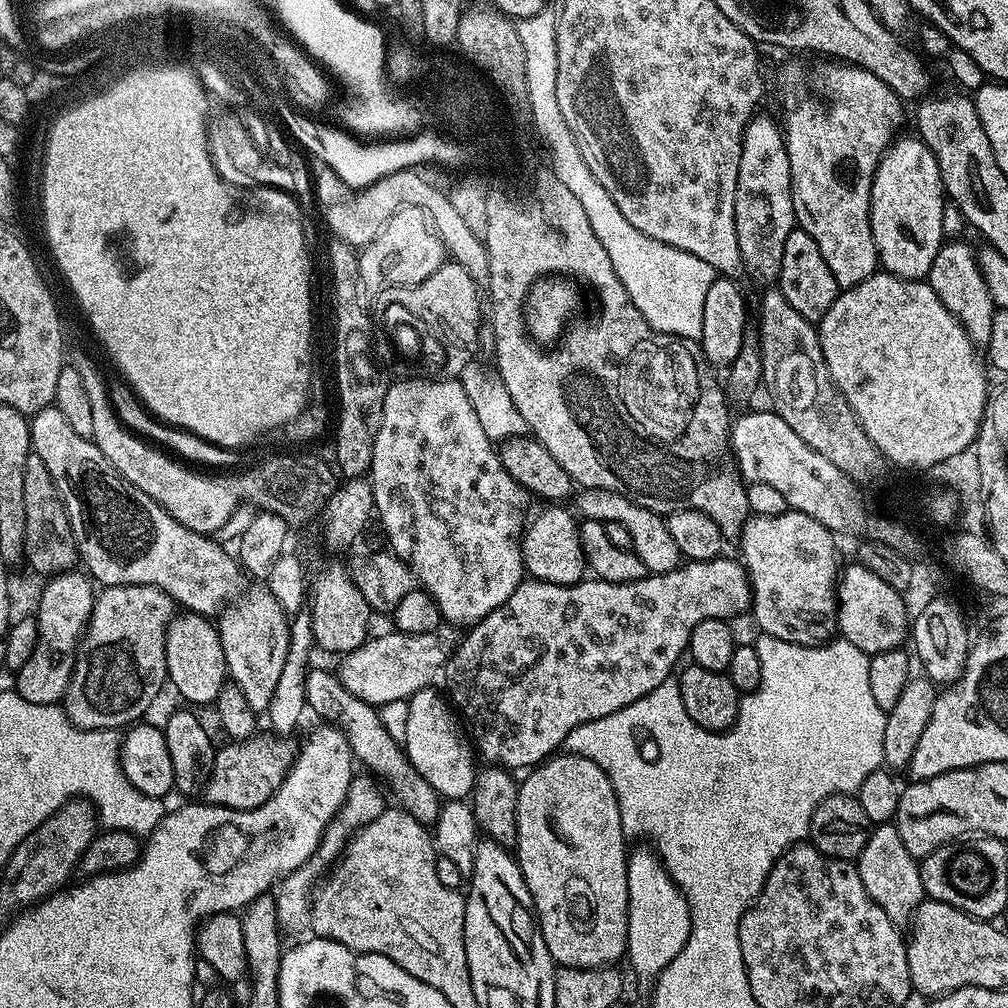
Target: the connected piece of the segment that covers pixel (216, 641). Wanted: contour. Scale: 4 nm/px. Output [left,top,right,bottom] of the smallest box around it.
[166,612,229,705]

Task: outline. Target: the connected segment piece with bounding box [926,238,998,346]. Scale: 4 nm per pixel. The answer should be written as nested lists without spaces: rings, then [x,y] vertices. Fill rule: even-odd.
[[[952,238],[941,244],[934,258],[934,266],[930,266],[926,282],[938,294],[942,306],[954,314],[973,344],[987,346],[990,342],[990,326],[994,324],[994,314],[998,311],[992,301],[990,290],[986,290],[986,278],[982,278],[982,270],[976,261],[977,249],[967,244],[967,239]]]

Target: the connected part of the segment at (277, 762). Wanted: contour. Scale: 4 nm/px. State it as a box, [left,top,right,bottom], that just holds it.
[202,734,294,812]

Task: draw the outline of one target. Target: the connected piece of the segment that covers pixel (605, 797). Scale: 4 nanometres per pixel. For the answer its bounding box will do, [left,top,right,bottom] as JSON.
[514,752,629,968]

